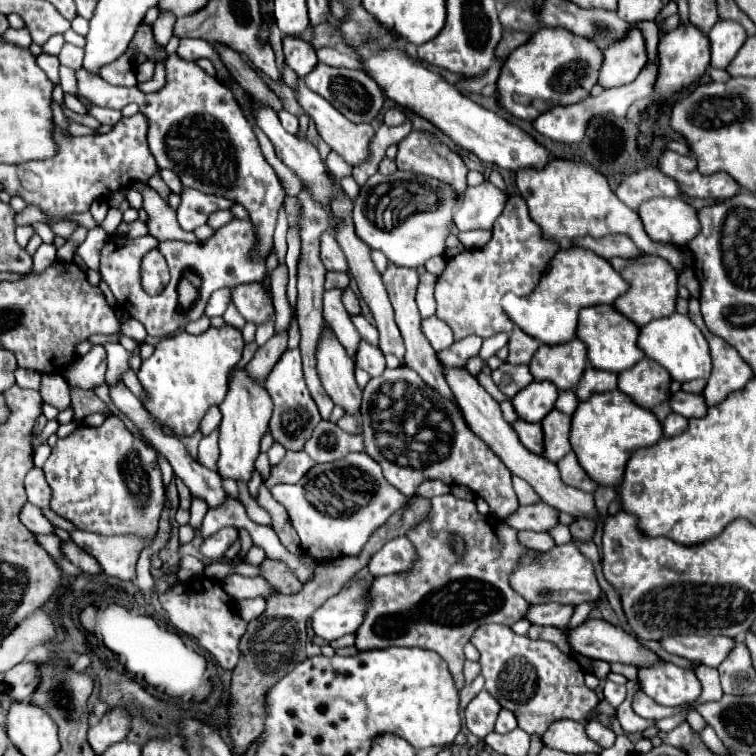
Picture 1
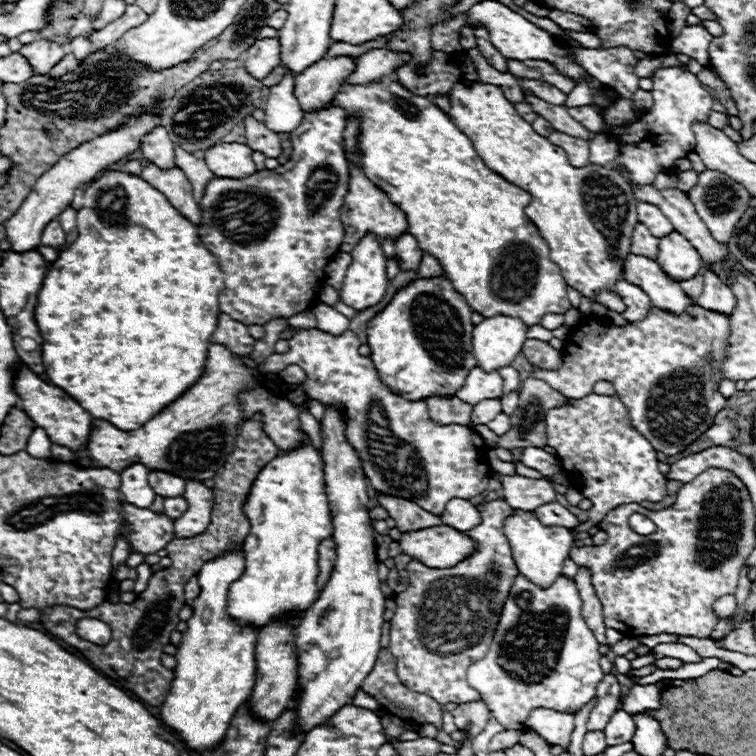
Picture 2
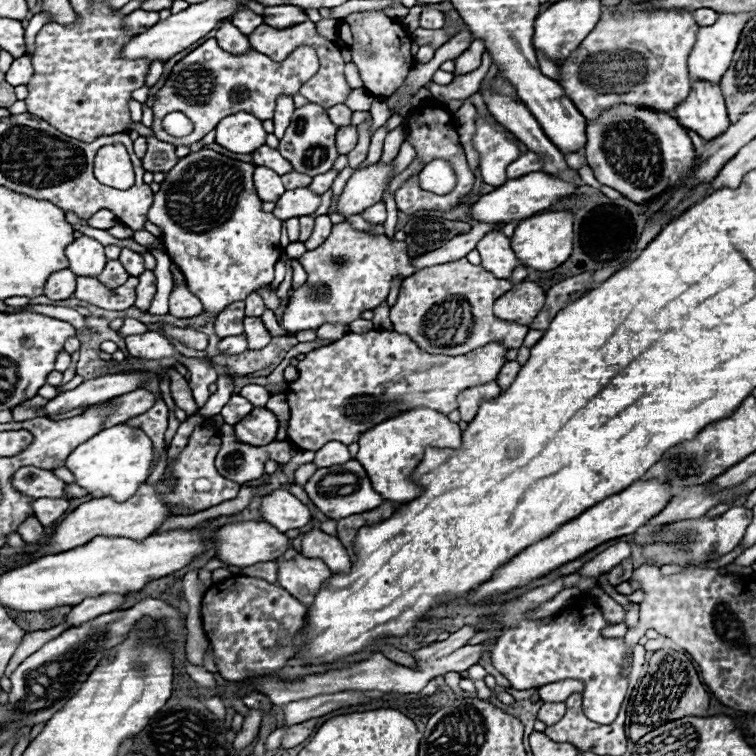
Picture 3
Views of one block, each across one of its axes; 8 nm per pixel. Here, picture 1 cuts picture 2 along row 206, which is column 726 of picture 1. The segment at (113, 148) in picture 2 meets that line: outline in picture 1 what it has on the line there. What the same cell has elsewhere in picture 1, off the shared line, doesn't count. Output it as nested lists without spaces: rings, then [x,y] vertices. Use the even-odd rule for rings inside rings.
[[[718,20],[708,36],[712,44],[714,68],[726,68],[748,38],[744,28],[740,24],[734,24],[732,20]]]

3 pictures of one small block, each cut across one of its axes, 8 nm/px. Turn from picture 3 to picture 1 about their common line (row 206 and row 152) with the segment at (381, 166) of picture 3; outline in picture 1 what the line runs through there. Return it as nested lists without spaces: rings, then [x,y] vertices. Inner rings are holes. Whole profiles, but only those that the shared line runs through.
[[[298,78],[298,84],[294,88],[294,96],[300,104],[300,108],[310,116],[310,120],[314,120],[316,130],[320,134],[320,138],[334,150],[338,152],[348,164],[356,166],[360,162],[364,162],[370,154],[368,144],[374,136],[374,128],[370,124],[354,124],[350,120],[346,120],[334,106],[330,106],[326,100],[322,100],[322,96],[318,96],[316,92],[310,92],[310,88],[306,88],[306,84],[302,84],[302,78]]]

